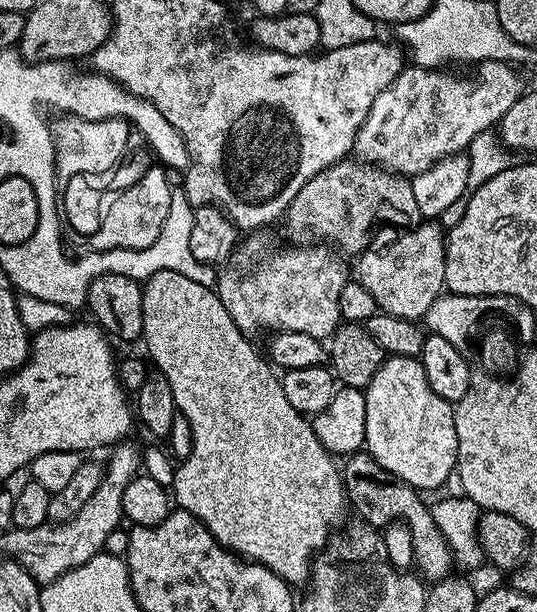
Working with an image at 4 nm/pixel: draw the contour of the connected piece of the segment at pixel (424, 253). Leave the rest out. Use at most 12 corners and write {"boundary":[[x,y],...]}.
{"boundary":[[422,221],[356,256],[378,312],[421,321],[445,291],[446,232]]}

